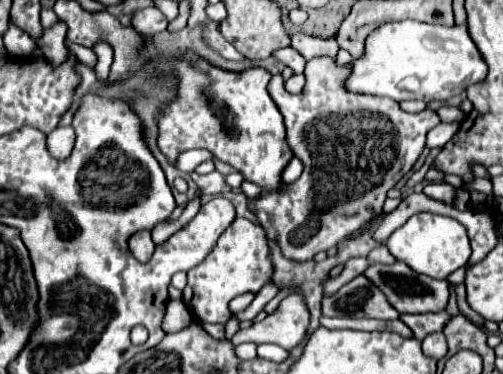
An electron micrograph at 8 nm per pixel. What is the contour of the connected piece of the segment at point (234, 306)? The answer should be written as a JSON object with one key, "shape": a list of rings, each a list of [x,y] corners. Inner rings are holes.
{"shape":[[[252,293],[243,294],[241,296],[238,296],[234,298],[229,303],[229,309],[232,314],[236,314],[239,311],[244,310],[255,298],[255,295]]]}

